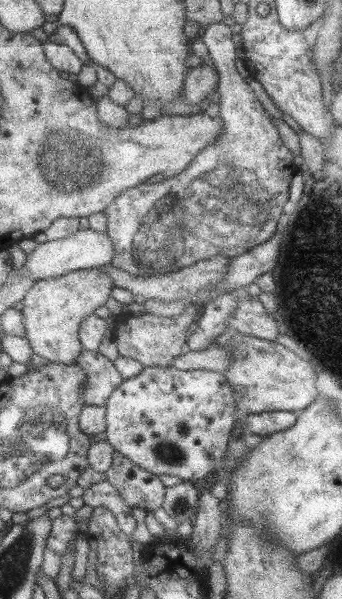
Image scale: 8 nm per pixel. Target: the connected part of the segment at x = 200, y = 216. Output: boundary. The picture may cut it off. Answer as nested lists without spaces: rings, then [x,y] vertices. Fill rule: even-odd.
[[[221,23],[210,24],[203,31],[201,35],[201,41],[206,45],[208,49],[208,56],[211,58],[212,65],[218,75],[218,84],[216,85],[216,90],[220,95],[218,99],[218,116],[221,118],[223,129],[221,135],[215,140],[215,143],[204,147],[199,154],[195,155],[195,158],[191,160],[191,163],[187,165],[181,173],[174,175],[173,177],[165,177],[162,181],[156,183],[150,183],[148,180],[139,183],[135,187],[131,187],[120,193],[111,205],[108,205],[103,209],[103,213],[106,217],[106,234],[111,240],[114,249],[113,259],[110,261],[110,266],[115,269],[120,269],[121,271],[126,271],[131,275],[139,275],[145,277],[151,277],[153,275],[161,275],[165,273],[171,273],[177,271],[178,269],[187,267],[192,263],[199,260],[204,260],[214,255],[224,255],[228,258],[239,255],[240,253],[246,252],[249,248],[252,248],[258,243],[263,243],[267,238],[272,236],[273,232],[277,232],[278,229],[278,218],[281,217],[281,206],[288,199],[288,187],[290,184],[290,172],[294,170],[294,165],[292,163],[294,153],[291,153],[287,149],[286,145],[283,145],[282,139],[279,137],[276,125],[273,120],[268,116],[267,112],[261,106],[261,103],[257,100],[257,97],[253,94],[251,87],[245,82],[243,78],[239,76],[237,70],[235,70],[235,45],[231,40],[231,29],[227,25]],[[167,203],[167,205],[174,205],[173,216],[168,218],[167,222],[160,222],[158,220],[158,215],[154,214],[153,211],[159,211],[161,205]],[[167,227],[173,228],[178,227],[179,231],[175,231],[175,235],[170,234],[167,231]]]

